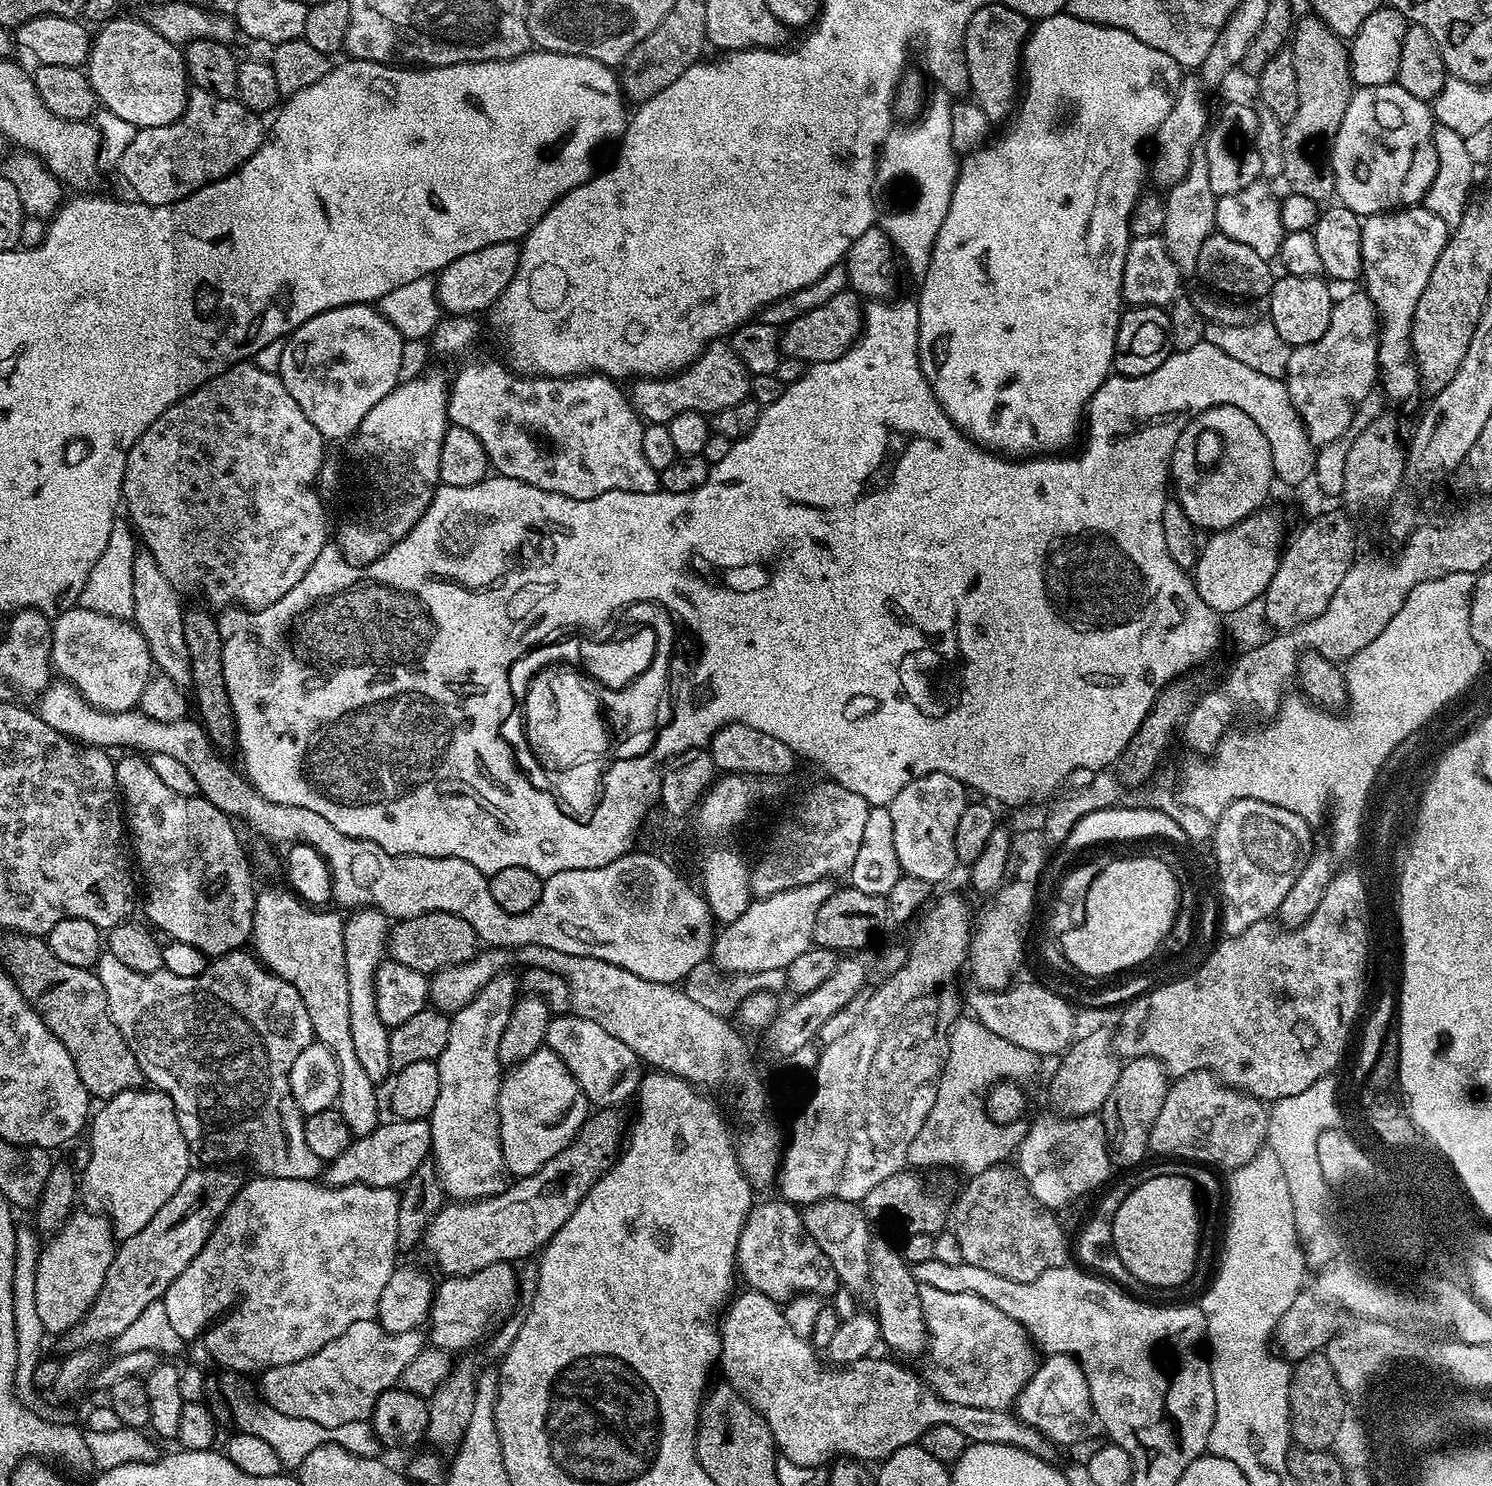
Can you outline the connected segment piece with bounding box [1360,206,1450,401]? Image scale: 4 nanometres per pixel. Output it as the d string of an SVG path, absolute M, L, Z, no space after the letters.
M1409 206L1391 212L1375 212L1372 216L1363 217L1362 230L1362 273L1363 291L1368 293L1374 302L1380 326L1378 342L1378 384L1385 397L1392 400L1408 400L1415 392L1421 391L1420 371L1412 355L1412 319L1418 306L1418 298L1422 298L1422 290L1430 282L1430 270L1434 270L1434 262L1438 262L1438 254L1446 246L1450 229L1442 218L1423 206Z

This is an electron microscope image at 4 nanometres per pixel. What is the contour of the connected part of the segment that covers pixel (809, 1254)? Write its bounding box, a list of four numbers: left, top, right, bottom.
[736,1199,841,1302]

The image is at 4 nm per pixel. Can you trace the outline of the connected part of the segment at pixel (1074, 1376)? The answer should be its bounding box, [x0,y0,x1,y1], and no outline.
[1014,1355,1094,1446]

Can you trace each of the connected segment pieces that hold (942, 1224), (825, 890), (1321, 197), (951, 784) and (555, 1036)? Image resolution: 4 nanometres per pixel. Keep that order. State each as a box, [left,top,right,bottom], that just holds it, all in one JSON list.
[[862,1170,950,1238],[710,879,833,974],[1282,14,1354,202],[887,772,970,886],[544,1014,642,1109]]

